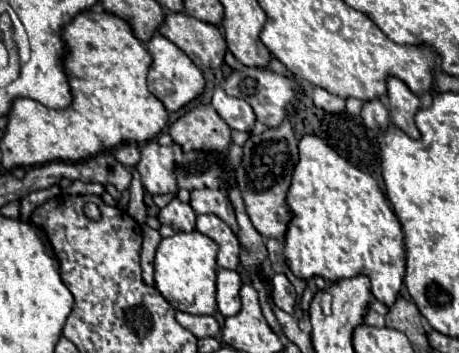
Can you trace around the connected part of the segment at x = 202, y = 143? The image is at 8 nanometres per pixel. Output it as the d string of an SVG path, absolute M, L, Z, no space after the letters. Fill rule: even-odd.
M195 106L169 126L169 134L183 150L219 150L227 152L231 128L223 124L211 106Z

